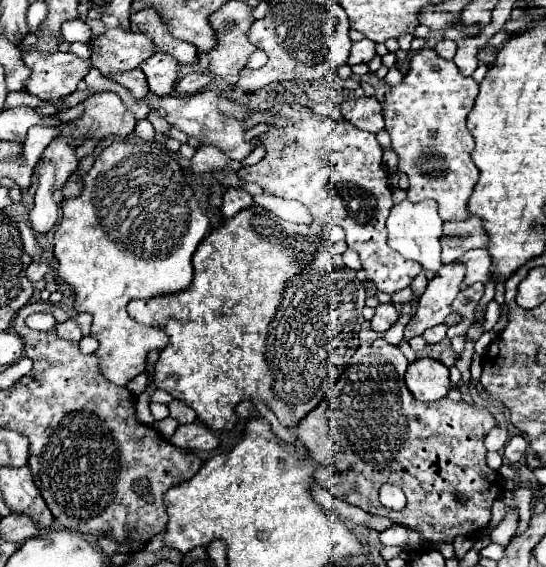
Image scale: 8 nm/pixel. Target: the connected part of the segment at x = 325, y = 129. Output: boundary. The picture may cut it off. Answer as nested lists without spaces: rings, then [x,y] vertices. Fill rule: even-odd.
[[[276,104],[272,116],[284,118],[290,124],[266,124],[266,132],[258,136],[266,154],[258,164],[240,168],[240,180],[254,182],[278,198],[302,202],[314,222],[322,228],[342,226],[346,232],[346,244],[356,250],[362,260],[366,280],[380,292],[394,294],[408,288],[420,274],[422,266],[406,260],[388,246],[386,218],[394,202],[388,186],[388,172],[382,166],[382,148],[376,136],[356,130],[348,122],[324,118],[300,104]]]

